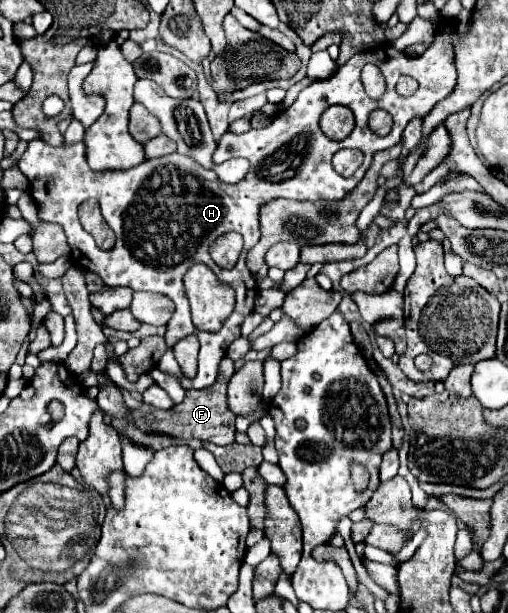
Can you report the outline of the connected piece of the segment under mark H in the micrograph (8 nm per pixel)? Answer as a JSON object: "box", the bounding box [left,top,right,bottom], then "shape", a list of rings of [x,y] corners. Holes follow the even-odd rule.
{"box":[18,27,456,389],"shape":[[[444,27],[442,31],[438,31],[434,43],[420,57],[408,57],[406,53],[396,51],[386,43],[376,47],[374,51],[356,53],[336,71],[336,75],[314,81],[312,85],[302,89],[298,99],[288,109],[274,115],[270,125],[250,129],[244,135],[226,133],[218,141],[214,163],[222,163],[232,157],[246,157],[250,161],[250,171],[236,185],[222,183],[212,169],[206,171],[194,159],[180,153],[146,159],[138,167],[126,171],[96,173],[86,163],[84,143],[74,143],[70,147],[50,147],[40,139],[28,143],[18,167],[30,179],[32,197],[38,203],[38,217],[42,221],[62,225],[72,253],[80,253],[90,261],[78,265],[98,273],[110,287],[132,287],[134,291],[164,293],[174,301],[175,311],[166,325],[166,343],[168,347],[172,347],[186,335],[196,335],[200,341],[198,375],[194,379],[186,379],[170,349],[162,355],[158,369],[166,375],[176,377],[184,389],[204,389],[216,381],[218,365],[224,359],[228,345],[240,337],[242,321],[254,311],[258,287],[256,279],[246,267],[246,251],[260,239],[258,209],[274,197],[298,201],[342,199],[356,187],[366,171],[356,171],[356,175],[346,179],[334,171],[332,155],[342,147],[360,149],[368,157],[370,167],[372,155],[376,151],[400,143],[406,123],[414,117],[424,117],[440,99],[444,99],[454,89],[454,85],[456,67],[452,29]],[[366,63],[376,63],[388,85],[386,95],[378,101],[366,95],[360,81],[360,71]],[[400,75],[414,75],[414,79],[420,83],[418,91],[412,97],[398,95],[396,83]],[[330,105],[350,105],[354,111],[356,127],[344,141],[332,141],[320,131],[320,117]],[[376,109],[384,109],[394,117],[394,129],[386,137],[372,133],[372,129],[368,127],[368,117]],[[90,197],[96,197],[100,205],[105,202],[104,219],[111,223],[111,229],[116,233],[116,247],[110,251],[102,251],[94,243],[92,235],[86,233],[78,221],[78,205]],[[228,231],[238,231],[244,237],[244,251],[238,263],[226,271],[212,261],[212,257],[208,255],[208,247],[216,237]],[[194,263],[208,265],[222,283],[232,285],[232,289],[236,291],[236,309],[226,325],[220,329],[220,335],[198,331],[190,321],[190,307],[182,277]]]}

